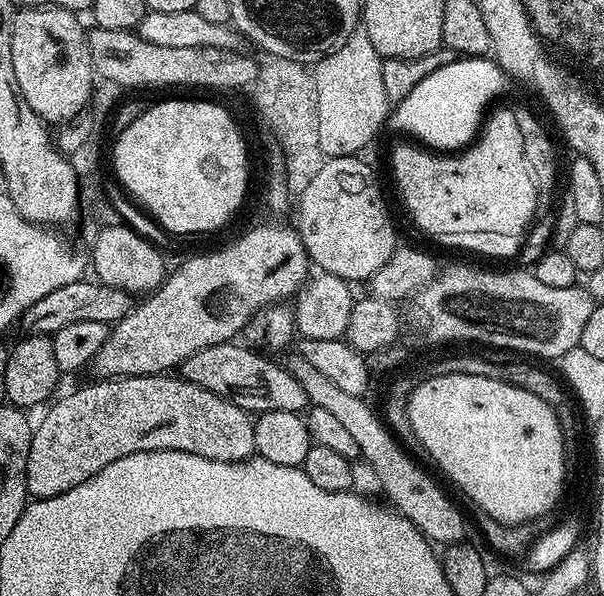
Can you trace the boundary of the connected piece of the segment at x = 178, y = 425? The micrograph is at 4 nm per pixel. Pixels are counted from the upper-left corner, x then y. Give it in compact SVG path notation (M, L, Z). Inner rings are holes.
M173 373L105 377L97 382L101 383L89 383L61 400L58 398L42 417L41 424L34 426L31 449L27 453L27 485L33 499L67 493L67 489L75 489L75 485L83 485L83 481L107 469L111 461L119 461L131 453L182 451L228 463L242 463L254 454L255 433L250 412L211 393L211 389L203 389Z

